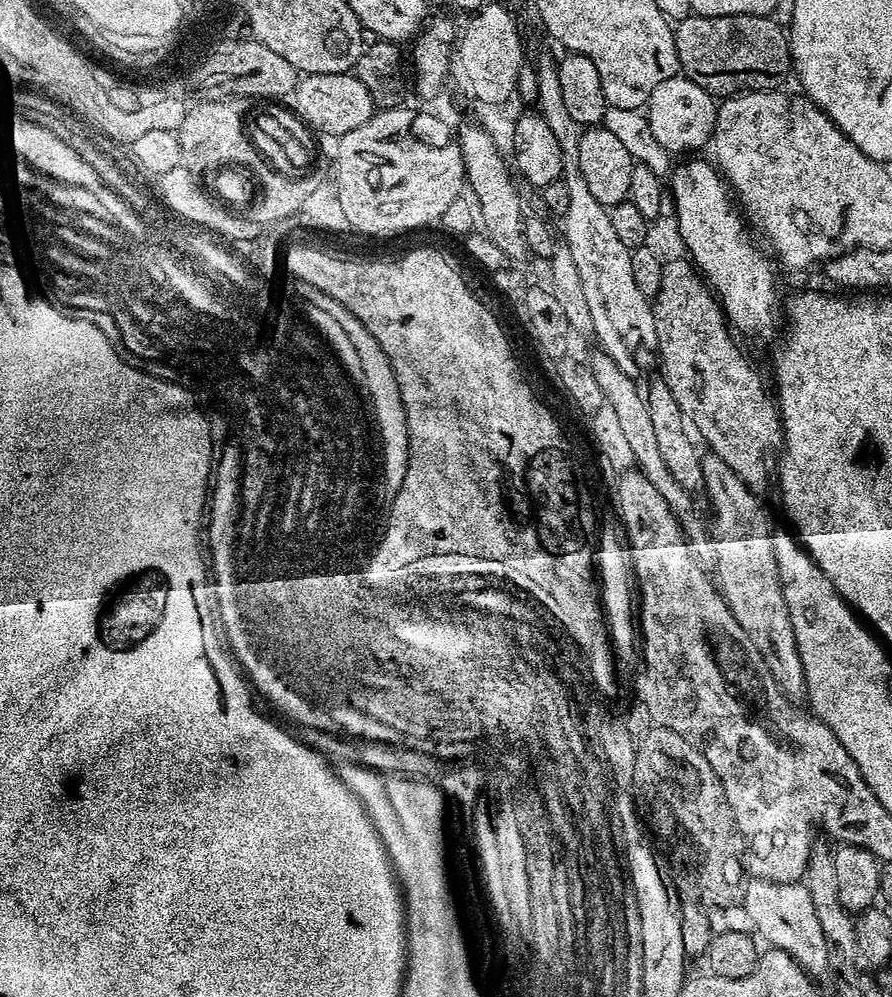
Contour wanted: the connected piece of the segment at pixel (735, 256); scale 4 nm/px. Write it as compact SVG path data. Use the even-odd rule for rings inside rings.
M692 160L681 168L679 165L671 173L670 200L676 203L676 228L680 231L685 246L688 247L687 255L696 265L700 275L704 277L708 287L718 297L729 325L737 333L768 336L775 330L776 323L779 320L781 323L782 320L782 300L780 304L780 292L776 289L777 265L767 251L764 253L758 245L752 244L751 234L744 229L745 217L734 207L734 196L724 176L718 171L715 163L705 160Z

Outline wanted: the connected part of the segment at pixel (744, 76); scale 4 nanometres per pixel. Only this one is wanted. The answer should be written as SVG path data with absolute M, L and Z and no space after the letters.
M690 15L674 28L680 72L716 98L735 96L737 92L771 92L779 89L793 71L790 36L772 16L698 16Z

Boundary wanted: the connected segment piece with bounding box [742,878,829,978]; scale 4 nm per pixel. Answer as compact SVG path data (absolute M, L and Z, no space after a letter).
M757 879L756 888L749 887L745 891L742 908L748 911L750 919L756 923L756 928L769 941L771 947L788 952L813 978L827 977L828 942L819 922L818 911L810 898L810 891L803 883L776 884L772 880Z

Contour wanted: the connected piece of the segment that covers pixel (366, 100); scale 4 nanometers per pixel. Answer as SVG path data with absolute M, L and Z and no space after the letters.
M353 73L303 75L292 95L297 115L313 130L339 138L362 126L376 112L373 99L360 79Z

